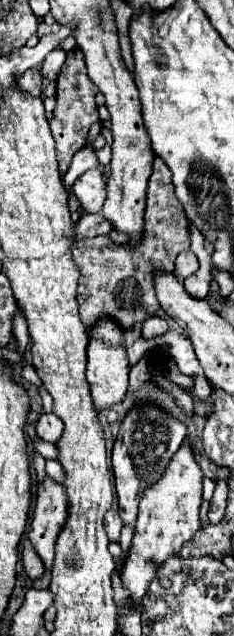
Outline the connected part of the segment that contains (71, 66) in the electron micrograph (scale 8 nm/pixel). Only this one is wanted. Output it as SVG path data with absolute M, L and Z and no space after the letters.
M73 49L67 53L67 61L59 71L57 77L57 105L53 111L53 119L49 121L51 125L51 133L55 139L55 147L57 147L57 161L59 161L59 171L61 175L65 175L73 155L85 147L85 135L91 127L91 123L99 121L99 113L97 113L97 103L95 103L95 95L99 93L99 89L93 85L93 81L87 75L87 67L85 67L85 59L83 59L83 51L81 49Z

